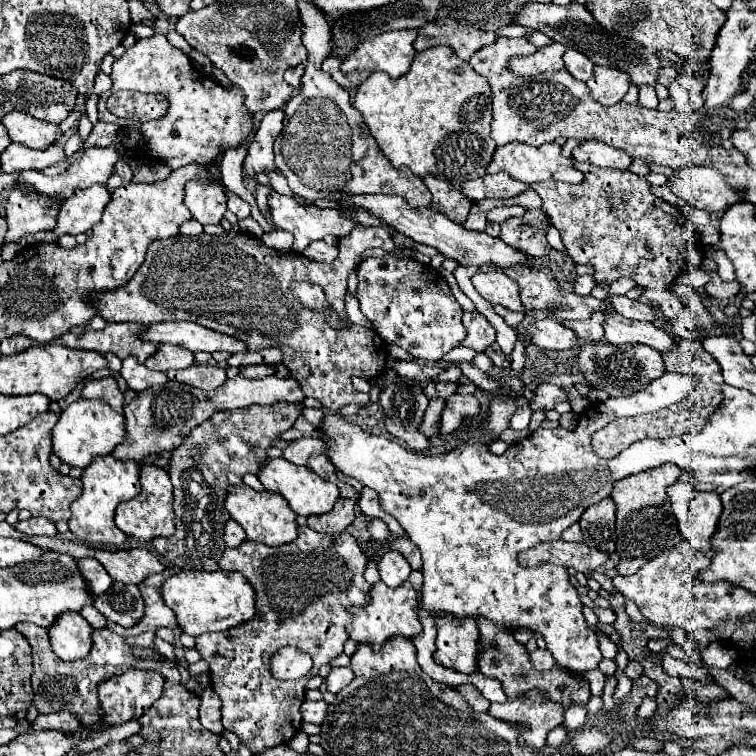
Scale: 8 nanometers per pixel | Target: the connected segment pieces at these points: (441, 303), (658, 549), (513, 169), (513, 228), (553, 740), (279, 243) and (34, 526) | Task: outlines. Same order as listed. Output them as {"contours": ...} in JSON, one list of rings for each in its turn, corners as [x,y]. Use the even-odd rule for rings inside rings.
{"contours":[[[[386,256],[386,258],[368,258],[360,262],[358,264],[358,300],[360,300],[362,314],[372,322],[378,336],[388,344],[396,344],[408,350],[416,358],[424,358],[430,362],[442,360],[444,354],[460,346],[460,342],[466,338],[466,328],[462,326],[462,308],[452,296],[446,280],[438,272],[422,264],[416,264],[412,258]]],[[[664,464],[656,470],[644,470],[626,476],[614,484],[610,498],[616,504],[616,552],[620,556],[620,564],[616,570],[620,574],[634,574],[648,560],[656,558],[664,550],[670,550],[682,540],[666,496],[666,486],[674,484],[678,476],[680,468],[676,468],[674,464]]],[[[510,142],[506,146],[496,148],[492,162],[488,164],[488,172],[496,174],[496,172],[508,172],[512,178],[522,180],[526,184],[534,184],[534,182],[544,182],[544,180],[562,180],[562,182],[570,182],[570,184],[578,184],[584,174],[580,170],[574,168],[572,158],[564,158],[560,154],[560,146],[556,142],[544,144],[544,146],[528,146],[522,142]]],[[[528,210],[522,218],[508,218],[500,224],[500,238],[516,248],[524,250],[534,258],[544,258],[550,252],[550,244],[546,240],[546,214],[542,210]]],[[[564,724],[556,726],[556,728],[548,734],[548,744],[550,744],[552,748],[562,748],[562,746],[566,744],[566,740],[568,740],[568,730],[564,728]]],[[[262,234],[262,242],[268,246],[268,248],[274,248],[274,250],[290,250],[292,248],[292,234]]],[[[30,518],[24,522],[16,522],[14,528],[24,534],[30,534],[30,536],[56,536],[58,534],[56,524],[46,518]]]]}

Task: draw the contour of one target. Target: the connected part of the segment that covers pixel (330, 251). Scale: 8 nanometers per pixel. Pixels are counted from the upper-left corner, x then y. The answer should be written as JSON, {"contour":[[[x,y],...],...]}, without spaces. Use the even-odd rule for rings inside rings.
{"contour":[[[318,240],[316,244],[310,244],[308,250],[304,252],[306,258],[312,258],[312,260],[318,260],[318,262],[334,262],[336,256],[338,256],[338,250],[328,246],[324,240]]]}

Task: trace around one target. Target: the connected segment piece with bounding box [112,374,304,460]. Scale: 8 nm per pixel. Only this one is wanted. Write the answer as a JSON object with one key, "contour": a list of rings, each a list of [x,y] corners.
{"contour":[[[242,376],[226,380],[220,388],[210,392],[200,392],[198,388],[186,384],[162,384],[156,388],[148,388],[148,392],[140,392],[128,406],[124,406],[126,418],[126,438],[114,448],[116,458],[144,460],[150,454],[160,454],[162,450],[174,450],[182,444],[182,440],[202,422],[206,422],[214,412],[246,408],[252,404],[276,404],[276,402],[302,402],[304,394],[296,380],[266,376],[258,380],[248,380]]]}

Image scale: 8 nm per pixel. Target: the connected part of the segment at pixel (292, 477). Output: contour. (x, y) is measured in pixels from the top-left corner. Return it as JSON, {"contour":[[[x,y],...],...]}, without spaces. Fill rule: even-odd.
{"contour":[[[274,458],[268,460],[260,472],[258,472],[258,480],[264,484],[264,488],[272,494],[280,494],[288,506],[298,514],[298,516],[312,516],[312,514],[324,514],[328,510],[332,510],[332,504],[336,502],[336,496],[340,496],[338,488],[332,486],[330,482],[322,480],[320,476],[316,476],[312,470],[308,470],[306,466],[296,466],[284,458]]]}

